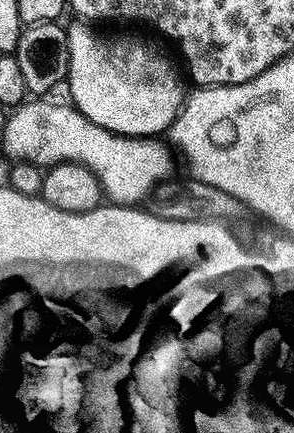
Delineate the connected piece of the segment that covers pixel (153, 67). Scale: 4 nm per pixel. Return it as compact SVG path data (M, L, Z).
M74 23L66 25L69 70L65 84L71 87L70 103L85 118L118 136L155 138L166 133L185 99L184 77L177 64L175 69L174 62L147 40L135 36L98 36L90 23Z

